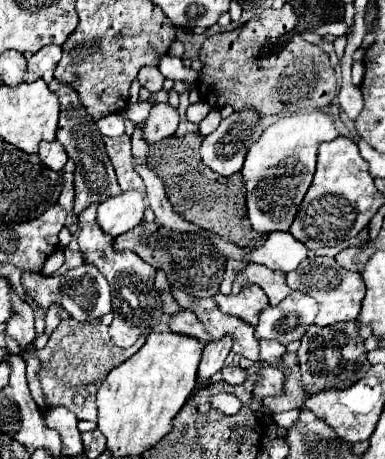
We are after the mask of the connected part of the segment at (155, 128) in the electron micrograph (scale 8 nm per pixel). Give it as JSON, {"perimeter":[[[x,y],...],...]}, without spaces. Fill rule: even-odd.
{"perimeter":[[[155,104],[149,114],[147,128],[145,128],[147,142],[153,144],[153,142],[173,136],[177,130],[177,124],[179,124],[177,110],[173,110],[169,104]]]}

